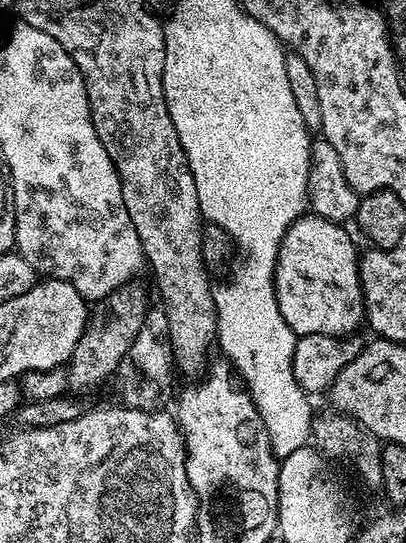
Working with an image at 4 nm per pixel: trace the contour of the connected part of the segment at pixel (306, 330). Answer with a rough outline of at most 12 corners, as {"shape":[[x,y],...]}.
{"shape":[[305,213],[276,258],[278,309],[297,336],[365,322],[358,250]]}

